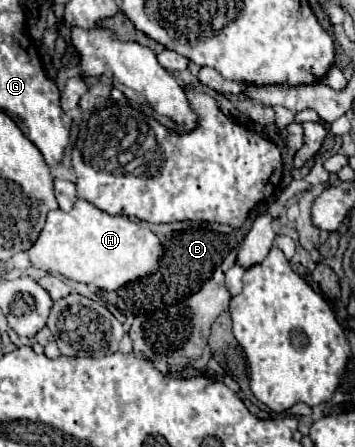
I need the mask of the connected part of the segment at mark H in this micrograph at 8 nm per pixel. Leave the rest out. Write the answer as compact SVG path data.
M78 199L68 213L62 209L48 211L36 243L26 251L34 267L78 283L92 283L104 291L116 291L138 277L154 273L162 253L160 239L144 223L124 215L108 215L86 199Z

